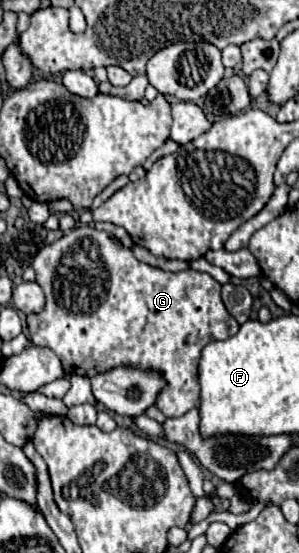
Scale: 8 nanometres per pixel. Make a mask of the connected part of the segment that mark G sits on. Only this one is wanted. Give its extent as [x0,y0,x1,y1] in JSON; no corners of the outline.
[27,225,239,417]

